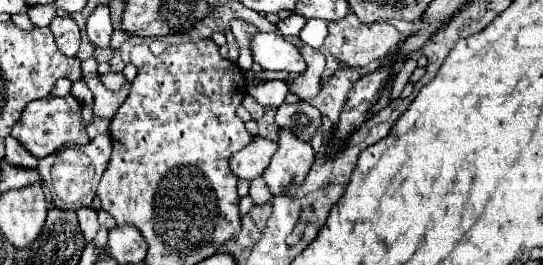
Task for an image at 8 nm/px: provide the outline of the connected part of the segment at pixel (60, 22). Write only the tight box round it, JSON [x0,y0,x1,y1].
[50,17,80,57]

